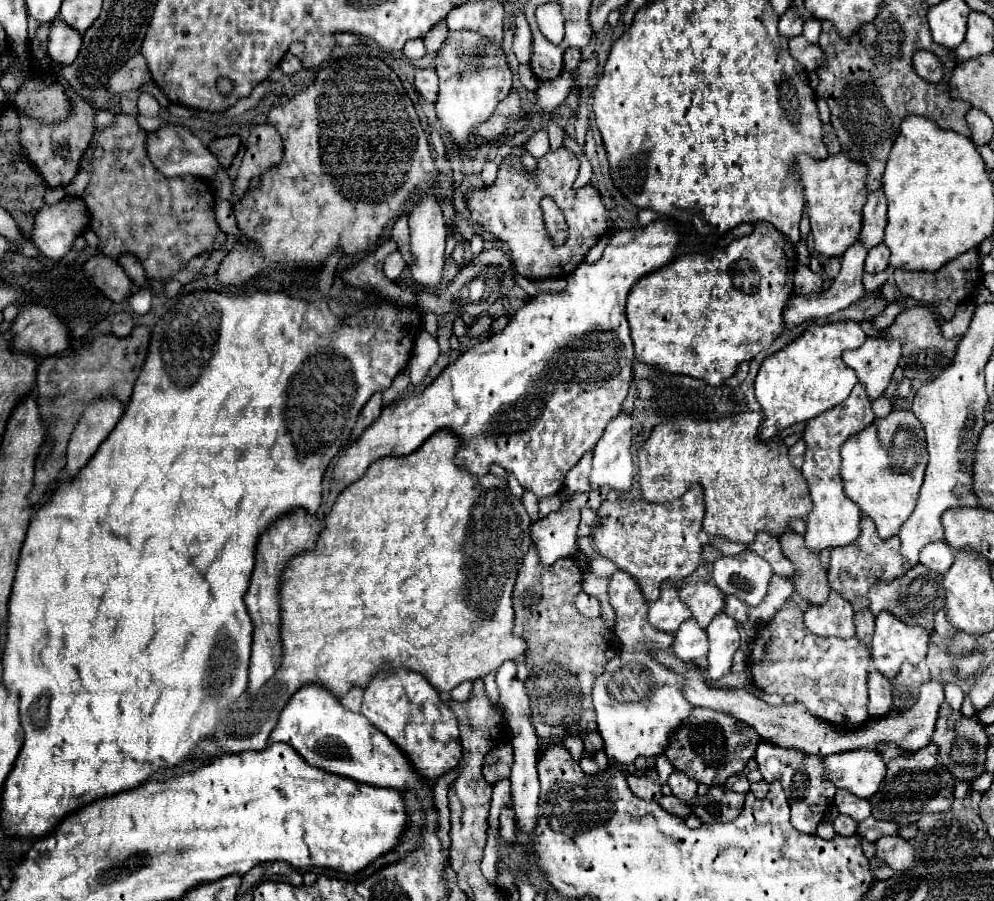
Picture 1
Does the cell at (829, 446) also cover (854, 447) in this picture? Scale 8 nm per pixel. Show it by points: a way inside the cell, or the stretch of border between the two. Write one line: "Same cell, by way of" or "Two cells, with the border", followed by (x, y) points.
Two cells, with the border (840, 474), (840, 447), (844, 444), (844, 441), (848, 440), (848, 437), (860, 433), (860, 431), (871, 425)

